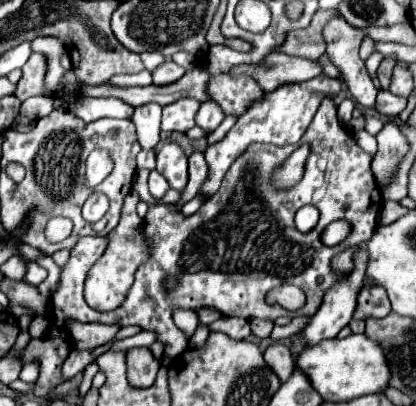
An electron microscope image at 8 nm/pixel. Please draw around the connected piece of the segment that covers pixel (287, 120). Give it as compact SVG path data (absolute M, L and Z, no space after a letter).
M314 77L306 83L294 83L294 85L282 85L272 93L266 93L262 101L254 103L252 109L248 109L248 113L244 117L240 117L236 121L236 125L230 129L230 133L226 135L224 141L212 145L206 149L204 157L208 163L208 177L204 181L204 185L200 187L200 193L204 197L204 201L208 201L218 189L220 189L220 181L224 177L224 173L228 171L228 167L232 165L232 161L238 157L238 153L242 153L252 141L262 141L262 143L272 143L278 147L284 145L294 145L300 141L300 137L304 135L306 127L310 125L320 101L324 97L332 97L340 91L340 81L332 79L332 77Z

